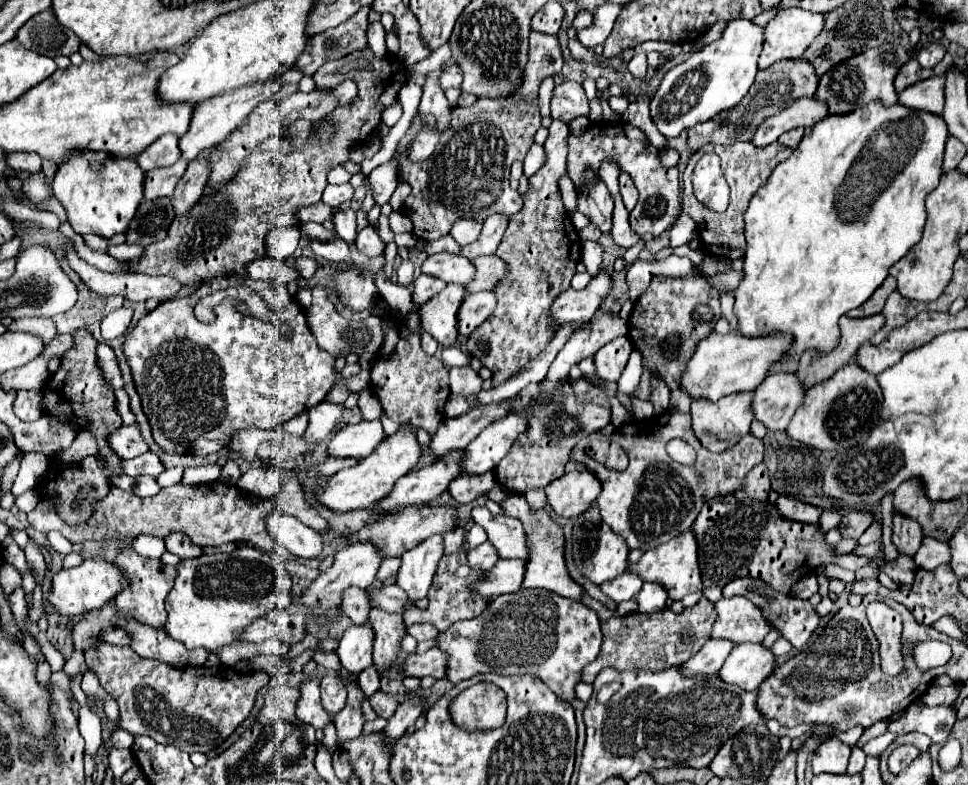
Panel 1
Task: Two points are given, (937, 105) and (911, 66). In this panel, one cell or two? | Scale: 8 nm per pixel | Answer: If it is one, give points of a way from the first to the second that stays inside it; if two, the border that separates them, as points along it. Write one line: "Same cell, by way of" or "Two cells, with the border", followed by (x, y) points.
Two cells, with the border (897, 93), (901, 93), (904, 89), (933, 76)

